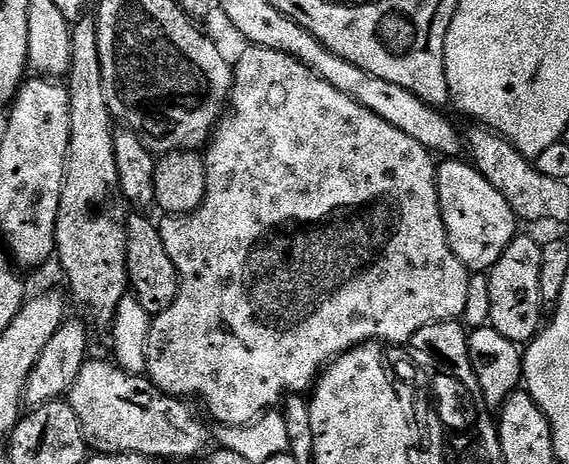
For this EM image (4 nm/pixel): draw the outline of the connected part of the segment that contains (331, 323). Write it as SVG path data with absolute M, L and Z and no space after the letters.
M246 47L238 62L233 62L228 108L221 114L205 146L204 160L204 203L200 203L194 213L166 215L161 218L163 221L157 222L160 239L164 239L164 251L168 251L168 259L172 259L178 272L178 294L172 307L151 320L146 336L146 373L161 393L179 399L198 396L206 404L207 411L218 420L219 426L252 425L263 413L281 406L287 395L305 394L323 368L341 353L368 341L402 347L412 339L412 335L416 335L416 331L420 331L420 327L428 327L428 323L461 318L472 273L464 263L460 263L460 259L456 259L444 231L436 191L435 158L429 149L416 143L416 139L404 135L404 131L396 131L392 123L384 123L380 115L372 115L368 107L360 107L360 103L348 99L348 95L336 91L332 83L320 79L304 67L304 63L280 51Z

